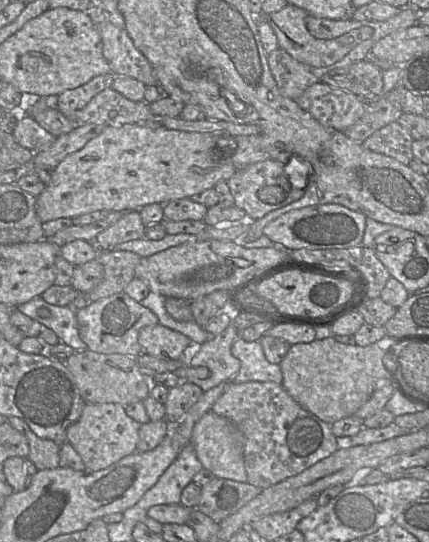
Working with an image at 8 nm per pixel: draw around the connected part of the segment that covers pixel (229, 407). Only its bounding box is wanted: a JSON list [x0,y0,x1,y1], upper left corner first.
[211,383,338,489]

